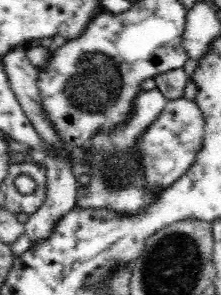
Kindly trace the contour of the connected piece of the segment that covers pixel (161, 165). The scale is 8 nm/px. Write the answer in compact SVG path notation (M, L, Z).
M185 98L168 100L157 121L138 137L138 157L142 160L148 186L166 189L183 176L194 163L197 153L202 150L205 135L205 120L194 100Z

